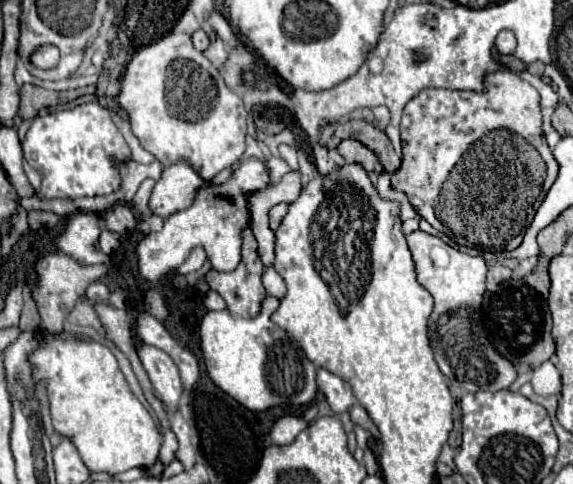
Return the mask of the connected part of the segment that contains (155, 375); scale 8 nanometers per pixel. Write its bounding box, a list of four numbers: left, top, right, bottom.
[138,344,182,412]

